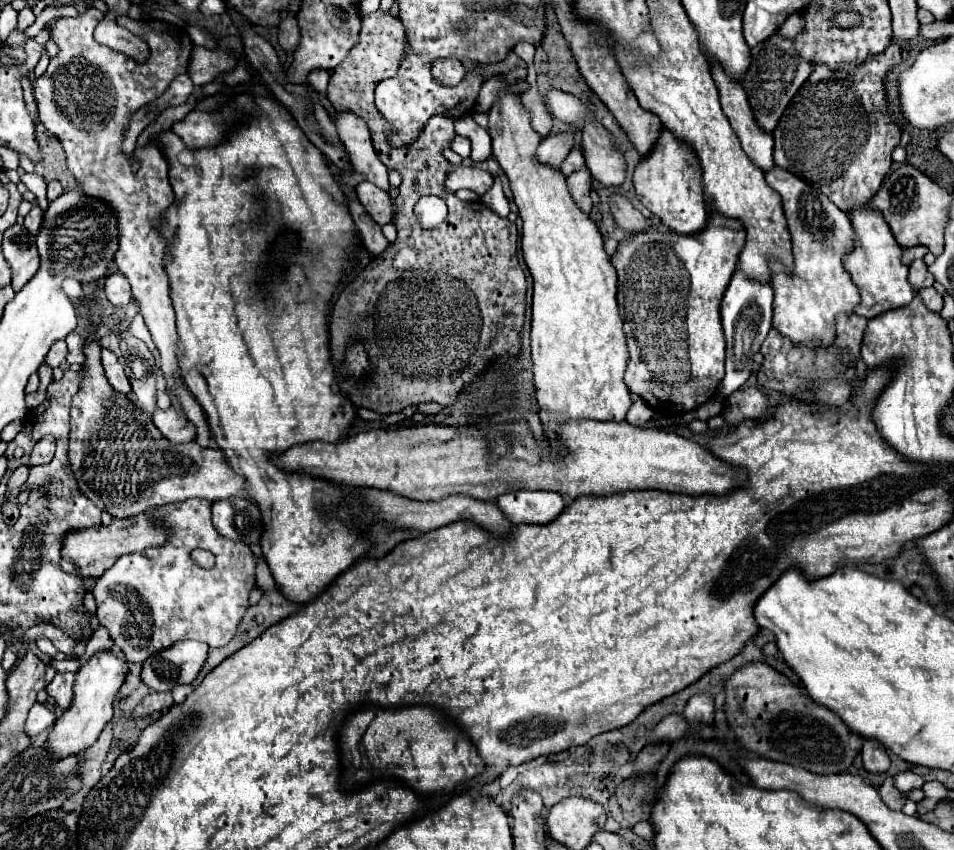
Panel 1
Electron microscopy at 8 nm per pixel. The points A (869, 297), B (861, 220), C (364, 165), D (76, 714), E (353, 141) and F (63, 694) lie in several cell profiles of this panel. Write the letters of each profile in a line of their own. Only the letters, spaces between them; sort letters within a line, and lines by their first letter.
A B
C E
D
F

